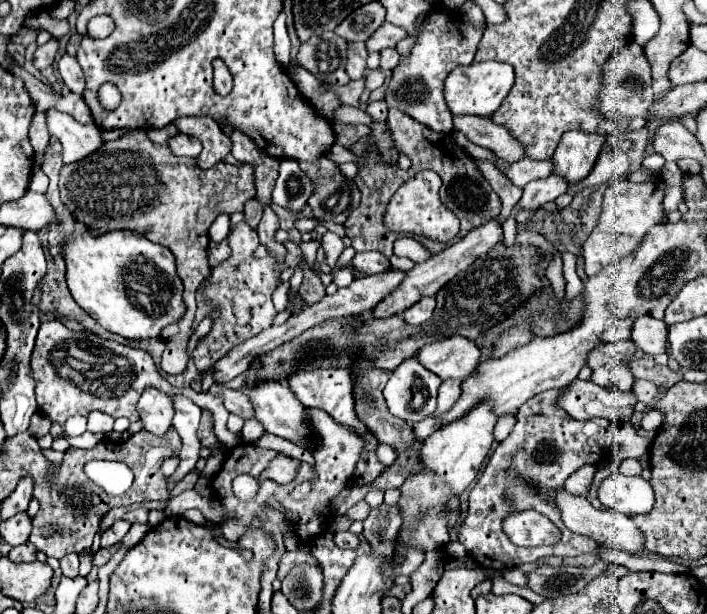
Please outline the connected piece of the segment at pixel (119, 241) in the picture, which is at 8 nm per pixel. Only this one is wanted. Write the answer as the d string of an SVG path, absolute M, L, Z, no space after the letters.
M113 230L93 234L73 234L61 246L67 266L67 286L73 300L105 330L125 338L159 336L167 324L185 314L181 300L183 284L175 272L169 248L153 244L135 232Z

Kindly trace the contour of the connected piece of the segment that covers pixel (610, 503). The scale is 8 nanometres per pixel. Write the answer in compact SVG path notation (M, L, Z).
M615 472L599 484L597 496L605 508L613 508L621 514L641 514L653 508L653 488L641 476Z

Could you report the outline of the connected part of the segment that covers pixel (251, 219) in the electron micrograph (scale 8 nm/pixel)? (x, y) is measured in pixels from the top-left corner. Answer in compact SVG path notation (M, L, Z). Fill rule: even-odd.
M249 200L249 204L245 204L245 222L251 228L257 228L261 220L261 204L257 200Z

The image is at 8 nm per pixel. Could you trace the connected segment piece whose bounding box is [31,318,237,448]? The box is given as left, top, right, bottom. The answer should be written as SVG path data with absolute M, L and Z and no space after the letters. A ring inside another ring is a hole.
M59 318L45 320L39 328L33 356L31 356L31 370L35 378L35 396L41 414L45 414L51 422L63 424L67 418L81 414L87 416L91 410L107 412L113 418L125 416L131 422L139 420L137 416L137 400L147 386L155 386L167 396L185 394L197 406L207 408L215 420L215 434L221 442L229 448L237 444L233 432L227 430L227 408L221 404L221 398L209 396L207 392L195 392L193 388L175 388L171 386L161 372L157 370L149 352L119 344L115 340L101 338L93 332L81 332L67 328Z

